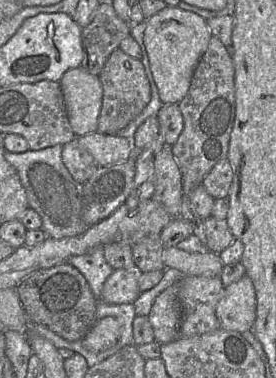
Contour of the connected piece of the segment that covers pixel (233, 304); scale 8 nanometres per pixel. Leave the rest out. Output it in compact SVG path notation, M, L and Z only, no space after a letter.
M247 275L224 288L216 307L216 317L219 330L242 334L251 329L256 318L256 295Z

